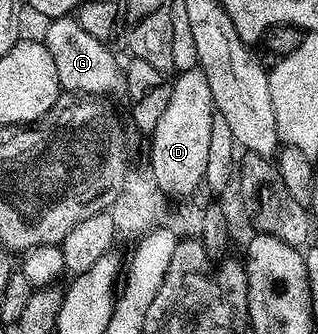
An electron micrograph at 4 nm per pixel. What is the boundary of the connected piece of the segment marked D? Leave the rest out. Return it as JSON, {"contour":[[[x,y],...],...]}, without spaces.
{"contour":[[[190,69],[179,73],[176,78],[171,81],[169,107],[165,107],[165,115],[161,115],[157,127],[149,134],[153,176],[157,187],[171,199],[187,197],[198,185],[204,184],[209,135],[212,134],[213,115],[217,111],[202,69]]]}

